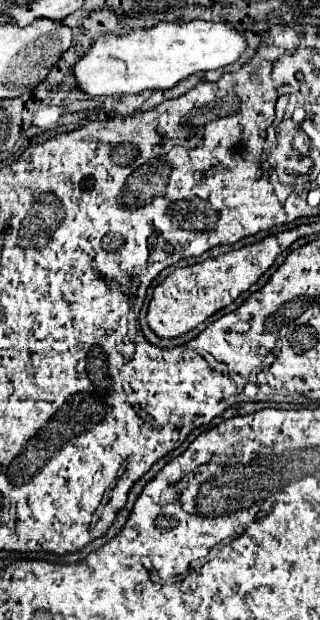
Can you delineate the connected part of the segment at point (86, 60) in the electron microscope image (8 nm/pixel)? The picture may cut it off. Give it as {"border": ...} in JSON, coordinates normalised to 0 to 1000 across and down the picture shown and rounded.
{"border":[[[588,34],[588,37],[494,37],[463,47],[425,47],[400,56],[325,56],[300,63],[288,79],[238,102],[231,121],[244,144],[281,156],[306,153],[400,153],[450,144],[531,144],[588,121],[694,111],[738,102],[775,79],[763,53],[725,37],[681,34]]]}

